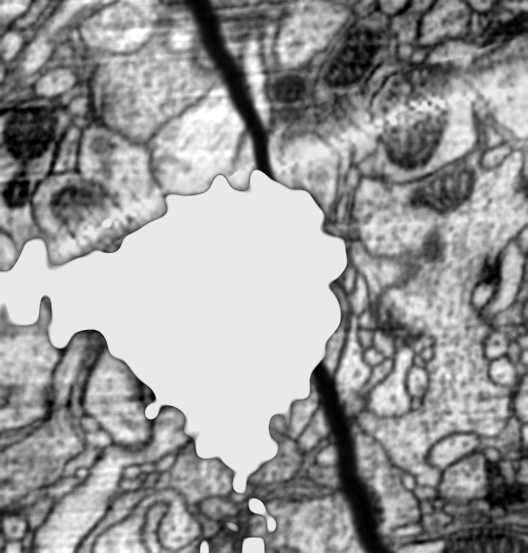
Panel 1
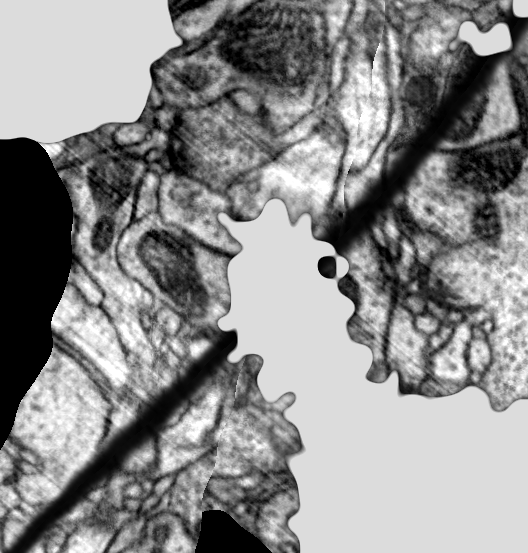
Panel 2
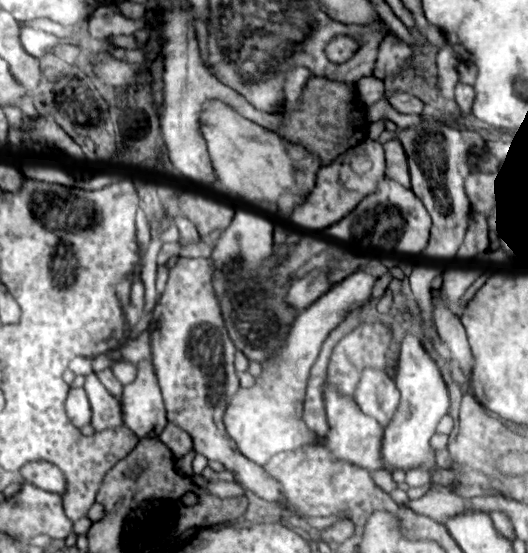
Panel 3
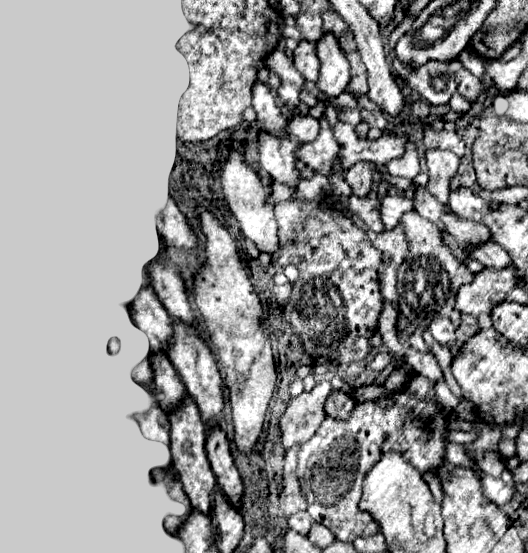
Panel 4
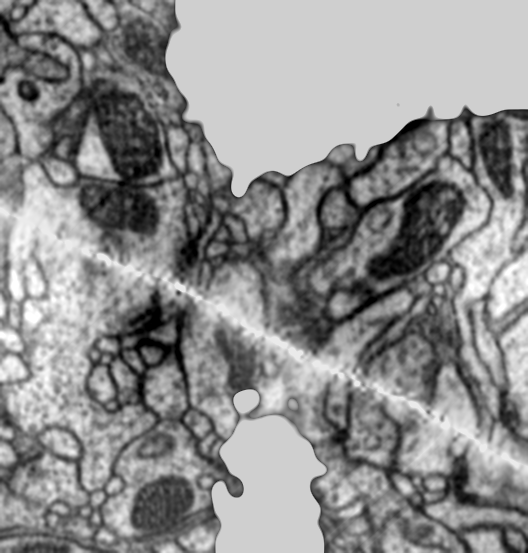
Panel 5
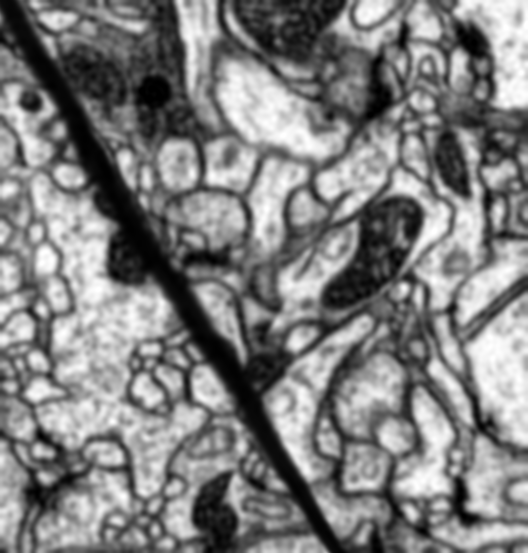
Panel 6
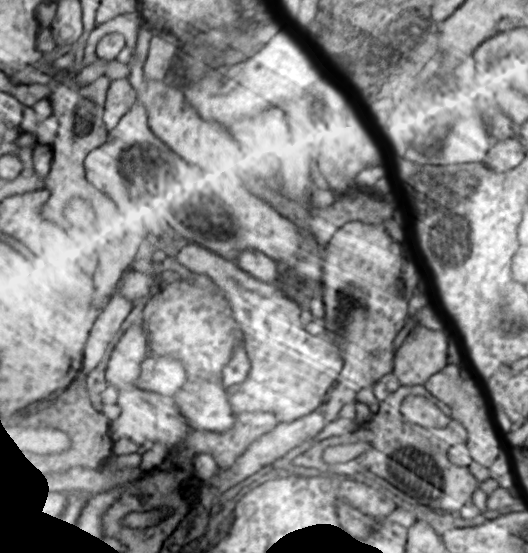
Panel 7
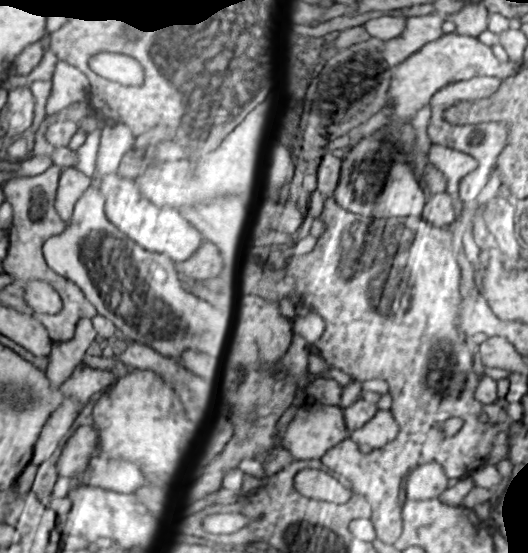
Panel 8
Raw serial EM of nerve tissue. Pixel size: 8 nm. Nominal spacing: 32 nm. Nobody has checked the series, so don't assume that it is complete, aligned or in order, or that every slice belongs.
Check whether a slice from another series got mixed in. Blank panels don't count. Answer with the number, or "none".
4

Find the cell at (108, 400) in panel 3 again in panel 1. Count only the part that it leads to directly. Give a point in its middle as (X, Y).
(387, 398)

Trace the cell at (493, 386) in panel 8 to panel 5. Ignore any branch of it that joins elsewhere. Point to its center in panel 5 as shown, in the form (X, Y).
(8, 339)

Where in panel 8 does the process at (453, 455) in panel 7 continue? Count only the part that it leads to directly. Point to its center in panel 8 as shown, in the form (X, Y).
(363, 529)

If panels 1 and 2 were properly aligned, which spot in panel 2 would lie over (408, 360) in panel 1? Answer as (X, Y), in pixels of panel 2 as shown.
(468, 331)

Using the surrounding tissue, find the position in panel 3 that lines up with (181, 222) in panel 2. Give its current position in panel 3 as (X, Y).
(362, 195)

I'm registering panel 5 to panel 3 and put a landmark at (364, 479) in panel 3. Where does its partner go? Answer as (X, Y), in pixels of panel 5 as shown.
(381, 478)

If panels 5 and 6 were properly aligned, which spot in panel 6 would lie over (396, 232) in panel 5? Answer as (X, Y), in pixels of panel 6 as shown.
(355, 254)

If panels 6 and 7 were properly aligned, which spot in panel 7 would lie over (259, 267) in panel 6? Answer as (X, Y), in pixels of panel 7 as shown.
(306, 215)

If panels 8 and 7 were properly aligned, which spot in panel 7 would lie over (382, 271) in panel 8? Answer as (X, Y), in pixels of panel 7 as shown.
(442, 219)

